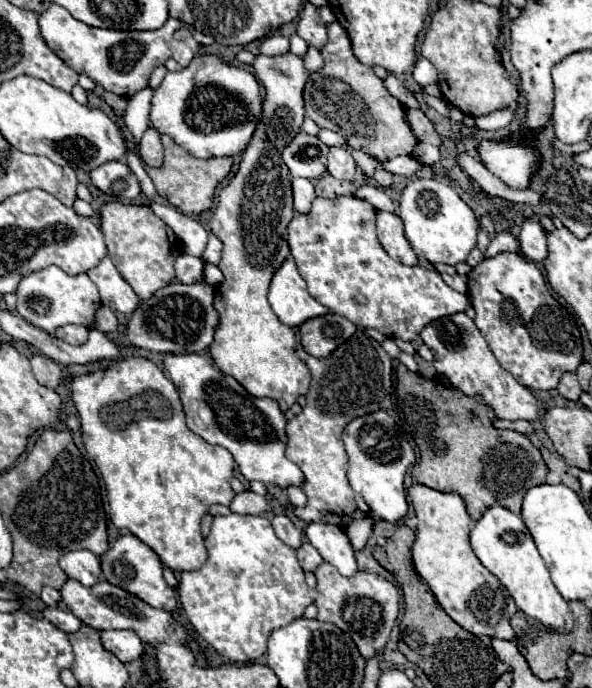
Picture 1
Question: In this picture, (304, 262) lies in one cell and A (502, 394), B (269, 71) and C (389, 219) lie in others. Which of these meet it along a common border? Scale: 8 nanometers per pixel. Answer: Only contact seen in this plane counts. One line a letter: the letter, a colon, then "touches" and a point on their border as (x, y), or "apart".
A: touches (439, 318)
B: touches (286, 234)
C: touches (385, 249)

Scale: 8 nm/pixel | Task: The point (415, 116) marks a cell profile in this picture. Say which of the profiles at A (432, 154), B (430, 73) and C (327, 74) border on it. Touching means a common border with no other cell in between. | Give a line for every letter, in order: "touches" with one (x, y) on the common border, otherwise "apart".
A: touches (428, 143)
B: apart
C: touches (409, 126)

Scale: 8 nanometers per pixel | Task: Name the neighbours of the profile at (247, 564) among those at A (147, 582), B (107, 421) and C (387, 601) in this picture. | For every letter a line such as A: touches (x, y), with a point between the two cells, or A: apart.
A: touches (178, 598)
B: touches (203, 563)
C: touches (316, 595)

